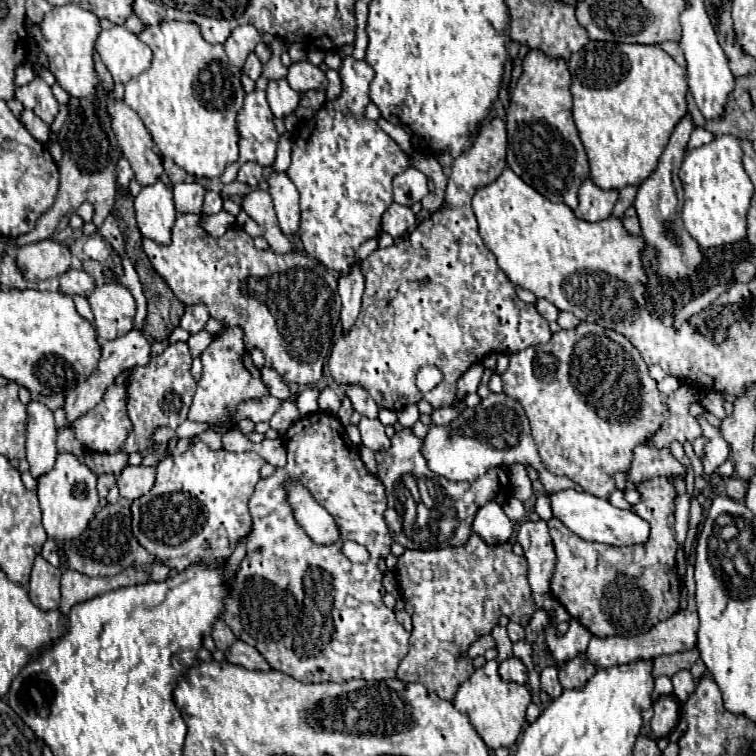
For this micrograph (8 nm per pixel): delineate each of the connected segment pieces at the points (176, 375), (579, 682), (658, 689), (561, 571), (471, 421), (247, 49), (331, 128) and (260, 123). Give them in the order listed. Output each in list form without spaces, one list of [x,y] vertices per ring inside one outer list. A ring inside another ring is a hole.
[[[169,343],[161,355],[151,355],[149,363],[131,369],[127,381],[127,411],[133,421],[133,433],[121,445],[123,453],[143,453],[151,447],[151,431],[159,425],[175,429],[187,419],[191,397],[197,389],[191,377],[191,355],[187,343]]]
[[[581,651],[573,659],[565,661],[563,665],[557,665],[557,671],[559,671],[559,681],[563,689],[577,689],[577,687],[583,687],[585,681],[595,675],[597,667],[587,659],[585,651]]]
[[[657,677],[655,679],[655,691],[653,691],[653,699],[661,697],[661,695],[671,695],[673,693],[673,685],[671,685],[671,679],[669,677]]]
[[[683,475],[651,477],[635,485],[641,493],[641,501],[633,505],[631,511],[651,525],[651,535],[643,545],[615,547],[585,541],[571,533],[559,519],[553,517],[549,521],[549,533],[557,555],[555,573],[551,577],[551,593],[569,611],[569,615],[587,627],[595,637],[629,637],[645,633],[659,621],[677,613],[681,589],[675,567],[677,543],[673,531],[677,479],[683,479]]]
[[[491,393],[475,409],[463,409],[463,413],[459,413],[457,419],[451,421],[447,427],[429,425],[429,431],[423,437],[421,453],[427,461],[427,467],[449,481],[475,481],[477,477],[487,473],[489,467],[509,467],[513,463],[523,463],[539,471],[541,483],[549,493],[575,487],[571,479],[555,477],[549,471],[545,471],[537,455],[537,447],[531,437],[531,427],[523,407],[519,405],[519,401],[507,397],[505,393]],[[517,415],[519,415],[519,425],[517,425]]]
[[[239,25],[239,29],[233,29],[229,39],[225,41],[225,51],[229,55],[229,61],[235,67],[243,67],[247,55],[255,49],[259,41],[261,33],[253,25]]]
[[[345,57],[345,59],[343,59],[343,65],[341,65],[341,69],[339,69],[339,77],[341,77],[341,83],[343,83],[341,95],[339,95],[337,99],[333,99],[333,101],[325,101],[325,103],[315,111],[315,117],[313,117],[313,121],[309,123],[311,127],[305,127],[305,129],[309,129],[309,131],[299,131],[299,135],[295,135],[295,139],[293,139],[293,153],[291,153],[291,167],[289,167],[287,175],[291,177],[291,181],[295,183],[299,195],[301,195],[301,229],[299,229],[299,235],[301,235],[301,241],[303,241],[305,251],[307,251],[311,257],[315,257],[319,263],[323,263],[327,269],[333,269],[333,271],[339,271],[339,273],[347,273],[347,269],[349,269],[349,265],[351,265],[351,261],[353,261],[355,251],[359,249],[359,245],[361,245],[365,239],[369,239],[369,237],[373,237],[373,235],[379,233],[381,215],[383,215],[383,211],[393,203],[391,181],[393,181],[395,175],[403,173],[403,171],[409,167],[409,157],[401,151],[401,147],[399,147],[375,121],[371,121],[371,119],[365,117],[365,107],[367,107],[367,103],[371,101],[371,99],[369,99],[369,83],[371,83],[371,77],[375,77],[375,71],[371,69],[371,65],[367,65],[365,59],[357,61],[357,59],[353,59],[353,57]]]
[[[253,91],[249,95],[245,95],[245,103],[239,111],[239,117],[237,117],[237,133],[239,133],[239,159],[237,162],[227,166],[225,172],[221,176],[223,183],[230,183],[235,181],[239,167],[247,161],[253,161],[253,163],[259,163],[263,167],[271,167],[275,163],[275,151],[277,151],[277,141],[279,141],[279,133],[275,131],[275,125],[273,125],[273,113],[269,109],[269,103],[265,99],[265,93],[263,91]]]

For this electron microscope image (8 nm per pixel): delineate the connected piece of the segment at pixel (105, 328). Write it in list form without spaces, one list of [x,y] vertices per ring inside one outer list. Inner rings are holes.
[[[97,287],[89,295],[89,305],[93,309],[97,335],[101,339],[115,339],[131,331],[135,299],[127,287]]]

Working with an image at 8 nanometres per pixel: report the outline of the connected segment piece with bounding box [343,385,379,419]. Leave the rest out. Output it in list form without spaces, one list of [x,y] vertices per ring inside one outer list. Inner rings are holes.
[[[345,385],[343,387],[343,393],[345,393],[345,397],[351,399],[353,409],[357,413],[361,413],[361,415],[365,415],[369,419],[377,419],[377,409],[379,407],[375,405],[375,401],[367,393],[367,389],[363,389],[361,385]]]

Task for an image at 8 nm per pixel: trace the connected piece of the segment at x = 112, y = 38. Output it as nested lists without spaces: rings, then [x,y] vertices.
[[[121,25],[101,31],[95,49],[115,83],[127,83],[151,65],[151,49]]]

